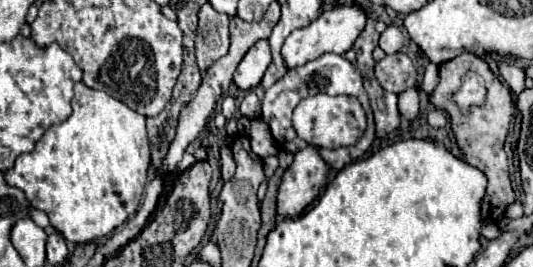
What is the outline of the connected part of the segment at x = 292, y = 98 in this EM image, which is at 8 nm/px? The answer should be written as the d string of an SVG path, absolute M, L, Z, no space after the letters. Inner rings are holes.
M330 53L322 55L322 57L318 57L318 59L314 59L314 61L306 63L306 65L288 69L288 73L282 79L278 79L270 89L266 89L266 95L262 99L262 119L270 125L272 135L274 135L274 139L276 139L280 149L296 153L298 149L304 147L304 141L296 135L296 131L292 127L292 111L294 111L294 107L302 99L318 95L318 93L326 93L326 95L354 95L354 97L358 97L358 101L364 105L364 109L370 115L368 97L366 97L366 91L362 87L362 77L356 71L356 67L342 55L330 55Z

